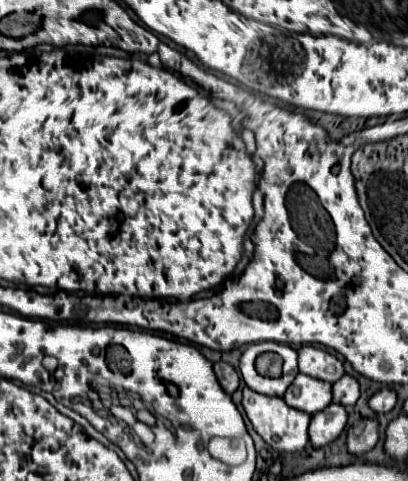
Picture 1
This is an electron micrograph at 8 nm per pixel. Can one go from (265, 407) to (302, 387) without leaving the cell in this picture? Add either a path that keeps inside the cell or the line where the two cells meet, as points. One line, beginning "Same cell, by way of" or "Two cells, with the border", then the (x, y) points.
Two cells, with the border (283, 397), (283, 400), (285, 400), (287, 406), (295, 408), (295, 410), (301, 412), (309, 413), (309, 416), (311, 417)

